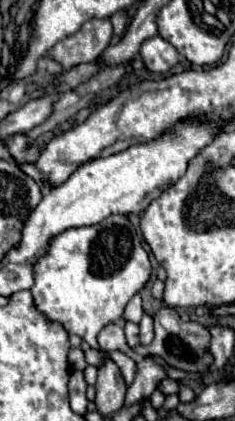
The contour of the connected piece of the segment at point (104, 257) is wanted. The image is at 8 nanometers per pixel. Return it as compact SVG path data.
M115 214L105 218L99 224L87 226L87 228L69 228L63 234L55 236L47 256L39 258L35 266L35 286L31 288L31 294L33 294L35 306L45 316L61 322L67 332L81 336L93 350L101 350L97 344L99 330L105 324L115 322L123 316L127 302L131 300L133 294L137 294L145 286L149 276L151 276L151 262L139 238L135 236L135 228L125 216Z

